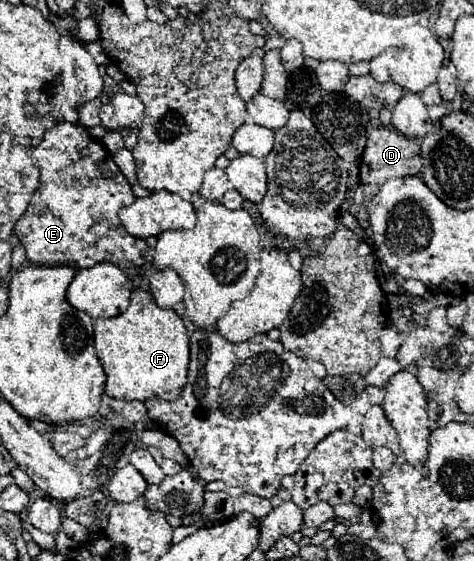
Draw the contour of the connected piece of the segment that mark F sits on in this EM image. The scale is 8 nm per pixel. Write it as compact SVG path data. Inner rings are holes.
M134 290L128 310L114 318L94 322L98 358L108 376L104 392L122 400L146 400L152 396L178 400L188 372L188 336L184 320L172 308L160 308L152 294Z

